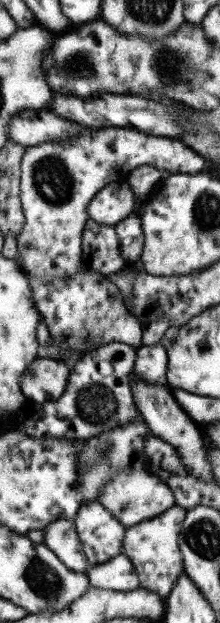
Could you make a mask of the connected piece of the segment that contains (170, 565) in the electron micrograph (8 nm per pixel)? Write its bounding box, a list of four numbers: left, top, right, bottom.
[122,504,187,601]

